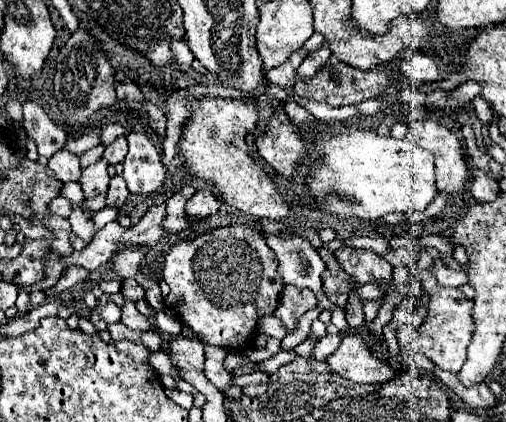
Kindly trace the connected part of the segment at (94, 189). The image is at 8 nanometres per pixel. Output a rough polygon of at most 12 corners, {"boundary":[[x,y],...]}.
{"boundary":[[101,157],[83,169],[85,197],[105,193],[109,187],[107,161]]}

